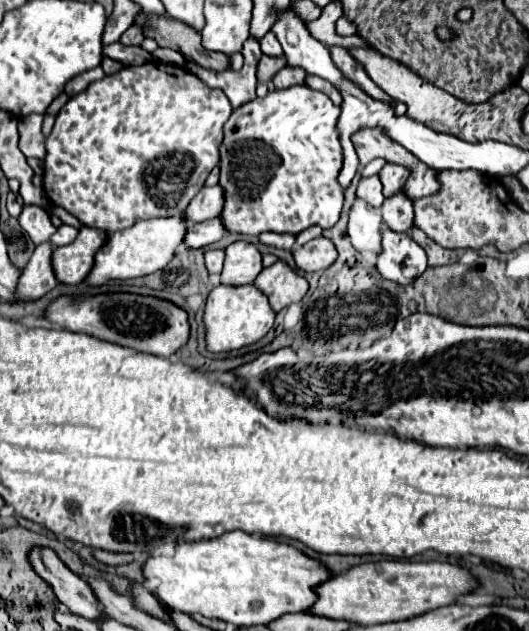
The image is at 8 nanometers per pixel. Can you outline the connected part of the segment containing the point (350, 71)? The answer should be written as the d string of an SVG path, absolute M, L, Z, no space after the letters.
M333 46L330 48L330 53L331 57L333 57L333 63L343 71L343 75L345 75L347 79L351 79L353 83L357 83L357 85L361 87L361 90L374 99L388 103L391 106L394 105L396 100L389 97L389 95L367 77L367 71L365 71L345 48Z

